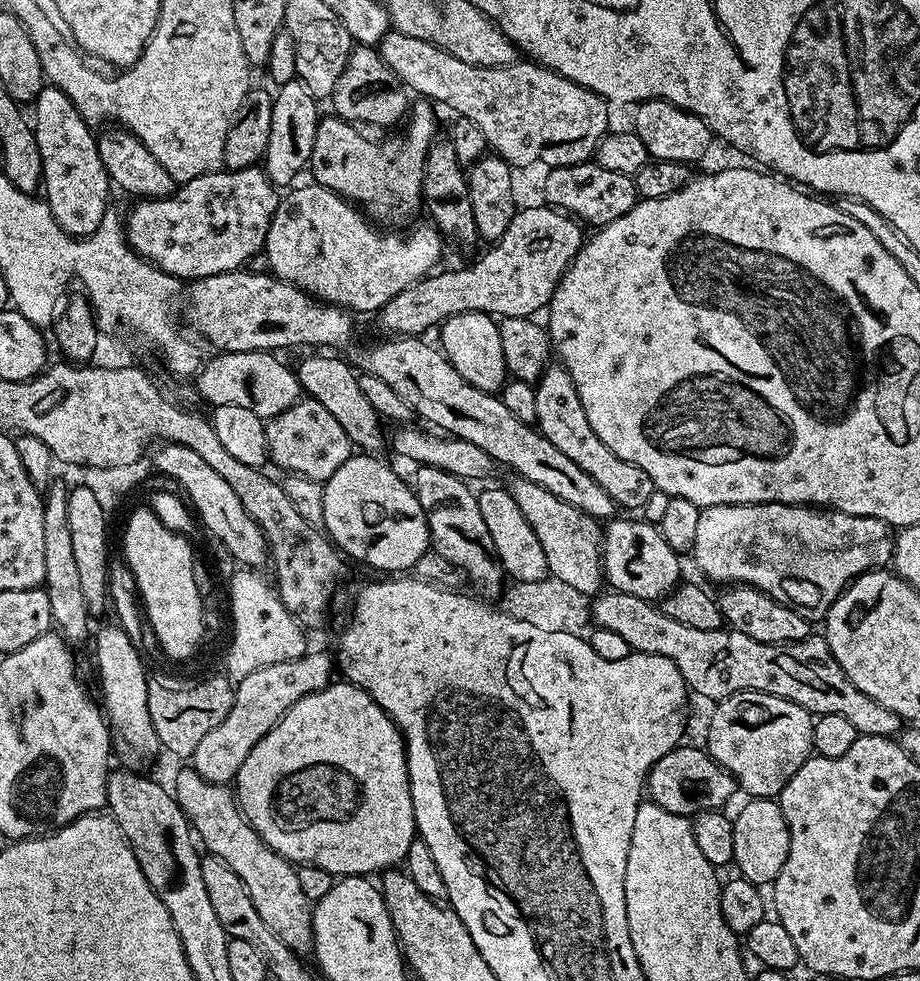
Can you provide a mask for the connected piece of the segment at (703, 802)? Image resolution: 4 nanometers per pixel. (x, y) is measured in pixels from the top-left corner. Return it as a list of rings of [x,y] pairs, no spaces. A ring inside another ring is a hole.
[[[677,746],[670,754],[662,754],[648,772],[646,781],[646,796],[651,803],[670,810],[670,814],[689,818],[699,812],[723,809],[724,803],[737,792],[736,780],[703,747]]]

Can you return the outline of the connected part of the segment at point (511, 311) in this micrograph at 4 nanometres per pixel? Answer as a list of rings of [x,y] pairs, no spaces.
[[[543,206],[544,208],[524,208],[521,207],[517,211],[516,217],[510,222],[510,226],[506,230],[506,234],[498,241],[495,241],[491,246],[484,252],[484,256],[477,258],[474,264],[468,265],[466,268],[456,268],[453,272],[440,272],[437,271],[435,274],[429,274],[424,276],[418,282],[414,282],[414,286],[406,286],[406,290],[402,290],[399,294],[394,294],[394,298],[390,298],[390,302],[386,302],[386,306],[380,309],[378,313],[378,319],[380,319],[380,324],[385,328],[387,335],[389,337],[395,338],[397,336],[419,336],[423,337],[424,332],[428,332],[435,329],[437,326],[444,323],[452,316],[457,316],[458,314],[466,314],[467,312],[484,312],[487,316],[493,318],[503,318],[509,316],[510,318],[522,318],[523,316],[535,317],[537,315],[536,311],[547,309],[548,303],[552,300],[552,295],[554,290],[558,286],[558,282],[564,276],[564,271],[569,268],[572,264],[573,258],[580,253],[580,249],[584,247],[584,241],[586,239],[585,229],[582,227],[581,221],[571,217],[566,212],[560,211],[559,208],[553,208],[551,206]]]

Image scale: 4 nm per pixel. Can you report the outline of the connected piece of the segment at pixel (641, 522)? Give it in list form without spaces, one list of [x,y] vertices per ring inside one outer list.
[[[612,518],[602,528],[602,576],[609,589],[634,594],[643,600],[663,601],[681,583],[681,557],[662,538],[659,527],[643,518]]]

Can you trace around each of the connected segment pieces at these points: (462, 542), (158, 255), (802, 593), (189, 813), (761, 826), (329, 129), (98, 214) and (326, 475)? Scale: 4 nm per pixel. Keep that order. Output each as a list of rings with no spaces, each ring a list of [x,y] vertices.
[[[421,464],[415,471],[412,480],[410,476],[410,487],[426,514],[431,551],[440,554],[467,579],[469,576],[481,597],[500,596],[506,573],[493,553],[490,530],[486,530],[486,518],[482,518],[482,510],[478,510],[478,496],[475,491],[472,493],[473,485],[429,464]]]
[[[263,167],[242,170],[217,170],[202,174],[198,181],[200,200],[196,196],[173,194],[160,200],[141,199],[128,212],[128,220],[123,221],[124,236],[137,256],[141,256],[154,267],[160,268],[168,276],[175,276],[184,282],[200,280],[203,276],[217,276],[223,272],[234,272],[245,267],[251,256],[260,256],[274,210],[278,206],[281,193],[272,184]]]
[[[715,504],[709,508],[700,509],[698,518],[698,535],[694,537],[694,546],[692,547],[696,564],[712,580],[717,580],[724,586],[747,586],[749,588],[759,588],[767,596],[773,596],[778,602],[782,602],[787,608],[793,608],[798,614],[802,614],[810,622],[823,621],[828,615],[828,607],[836,601],[845,588],[856,580],[864,572],[880,570],[885,567],[884,564],[893,559],[894,556],[894,532],[886,522],[882,522],[873,516],[855,516],[845,512],[835,510],[821,510],[816,506],[797,506],[794,504]]]
[[[184,766],[176,776],[174,795],[199,843],[211,855],[222,858],[222,862],[226,862],[226,866],[230,866],[230,870],[242,878],[250,894],[250,902],[254,902],[254,910],[258,910],[262,922],[266,922],[266,926],[270,926],[270,930],[274,930],[274,934],[278,934],[278,938],[282,938],[290,950],[297,954],[311,953],[313,905],[306,894],[302,894],[296,873],[297,865],[279,856],[252,829],[240,811],[235,791],[227,784],[206,782],[206,778],[199,776],[191,766]]]
[[[752,798],[740,808],[740,813],[732,816],[734,826],[734,858],[732,864],[743,879],[757,886],[771,885],[786,863],[786,854],[790,854],[790,830],[786,826],[786,818],[780,809],[780,801],[776,798]]]
[[[417,99],[406,117],[408,137],[403,140],[400,136],[392,136],[380,145],[363,136],[357,125],[341,120],[335,114],[325,115],[319,121],[314,138],[311,179],[362,206],[363,211],[385,229],[400,230],[403,224],[411,225],[417,219],[415,216],[422,212],[424,163],[428,161],[428,152],[438,136],[435,110],[429,101]]]
[[[46,86],[36,95],[34,101],[36,107],[36,120],[31,121],[32,128],[36,131],[38,142],[38,154],[42,154],[42,193],[46,199],[46,207],[58,222],[61,233],[68,238],[87,238],[93,236],[102,226],[102,222],[109,215],[108,212],[108,188],[110,181],[106,174],[106,166],[102,166],[102,158],[98,154],[96,145],[97,133],[93,131],[87,120],[78,114],[74,102],[62,94],[62,90]]]
[[[301,398],[294,402],[282,414],[272,416],[264,425],[266,446],[268,447],[267,459],[273,460],[284,472],[293,472],[296,476],[305,476],[308,480],[323,482],[329,480],[346,462],[354,455],[352,440],[342,430],[338,418],[322,406],[322,402],[311,398]]]

